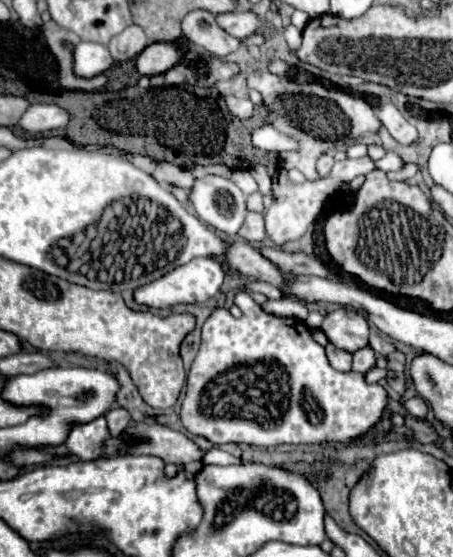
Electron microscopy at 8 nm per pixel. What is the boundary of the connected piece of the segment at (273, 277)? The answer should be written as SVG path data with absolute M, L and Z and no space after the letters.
M235 238L233 244L237 244L237 248L233 248L233 252L229 252L229 256L227 256L227 264L229 264L229 266L241 270L241 272L247 274L247 276L253 276L253 278L257 278L257 280L263 280L263 282L269 282L269 284L277 286L277 288L285 294L285 298L297 300L299 304L307 306L305 300L297 298L297 296L291 292L289 284L285 282L283 274L279 272L279 268L273 266L267 258L263 258L263 256L259 254L257 246L253 246L253 244L249 244L247 240L241 240L241 238Z

